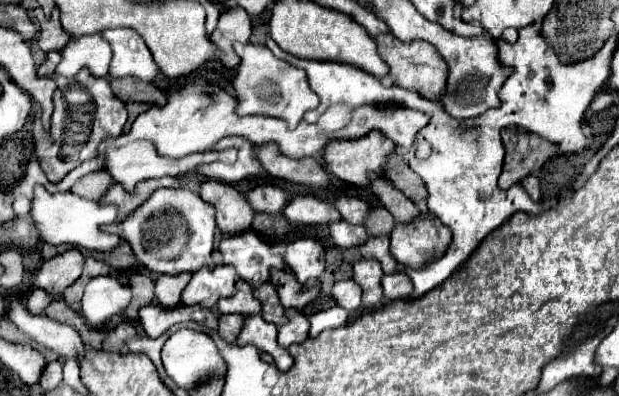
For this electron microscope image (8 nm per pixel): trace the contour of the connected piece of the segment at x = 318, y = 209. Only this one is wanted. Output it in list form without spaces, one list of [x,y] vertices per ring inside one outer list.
[[[294,195],[286,211],[282,211],[286,219],[294,225],[328,225],[332,221],[340,221],[340,213],[326,201],[316,199],[314,195]]]

